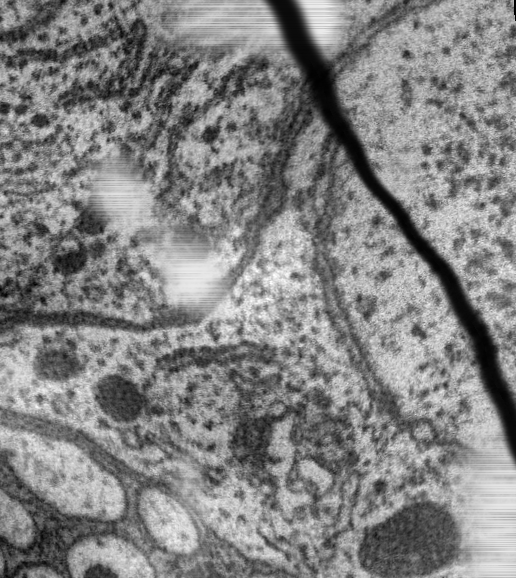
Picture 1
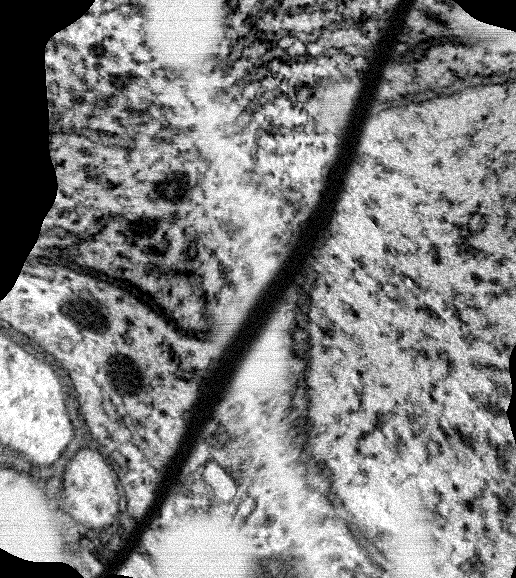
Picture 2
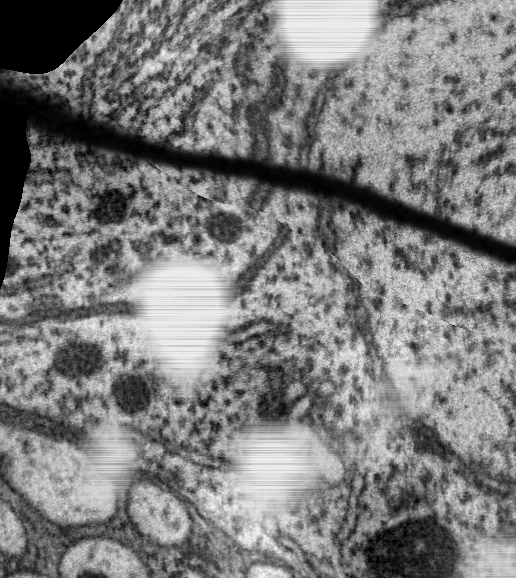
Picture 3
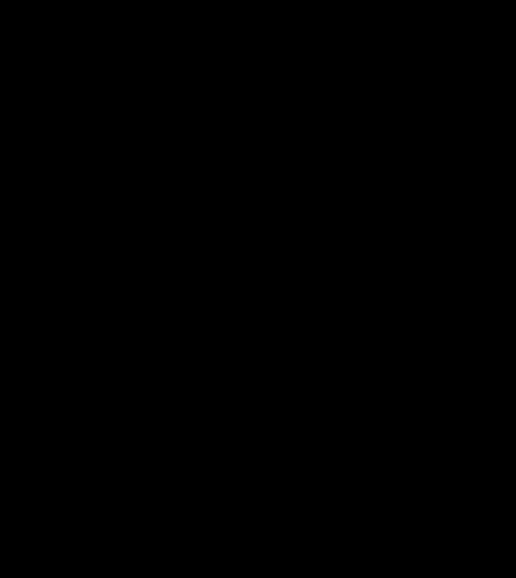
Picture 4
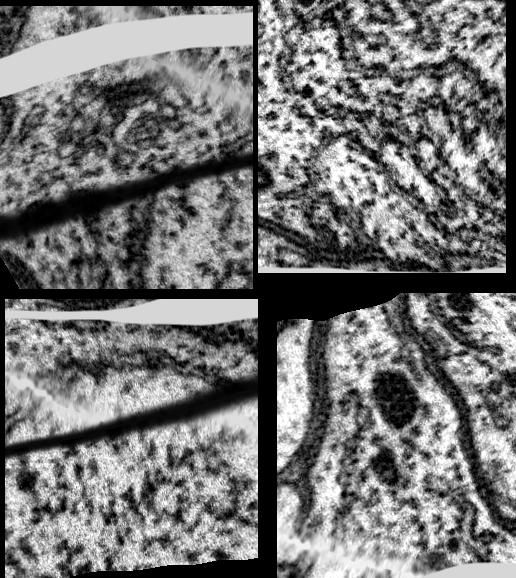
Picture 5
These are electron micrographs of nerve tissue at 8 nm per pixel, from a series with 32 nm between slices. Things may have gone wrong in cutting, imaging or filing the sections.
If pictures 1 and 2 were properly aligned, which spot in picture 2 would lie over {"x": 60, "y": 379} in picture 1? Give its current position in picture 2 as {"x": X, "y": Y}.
{"x": 78, "y": 326}

